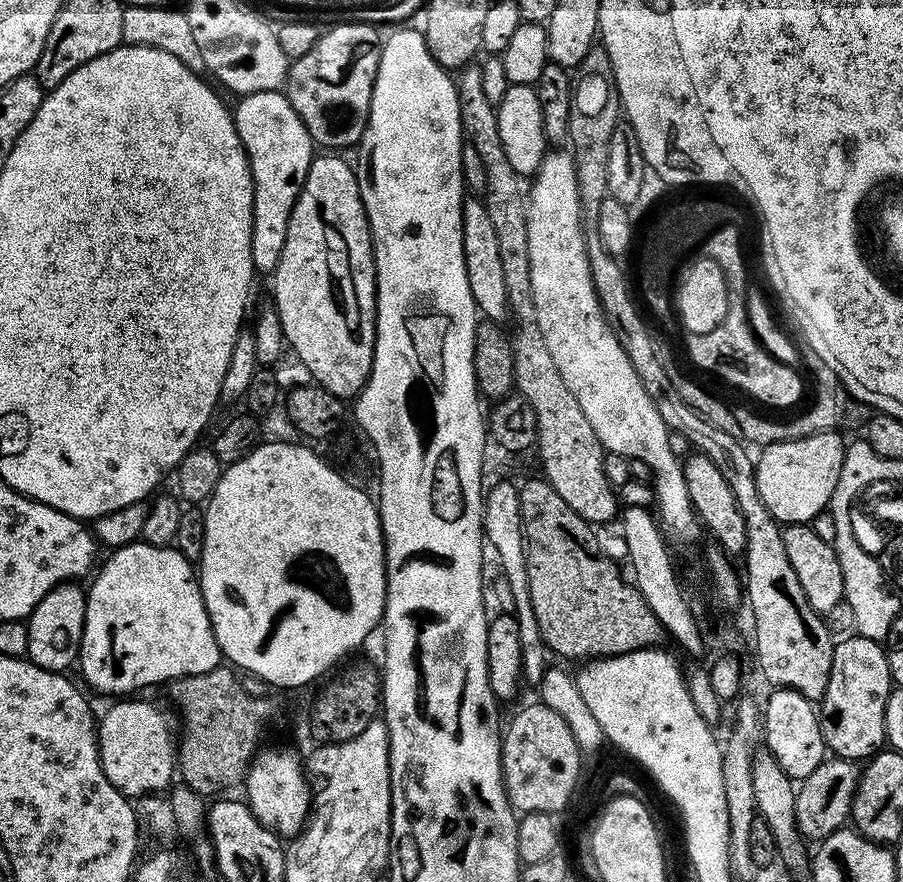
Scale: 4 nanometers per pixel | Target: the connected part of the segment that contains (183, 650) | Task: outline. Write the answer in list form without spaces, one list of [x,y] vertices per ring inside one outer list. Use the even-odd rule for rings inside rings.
[[[135,542],[123,548],[117,548],[110,556],[112,557],[101,566],[100,573],[96,577],[94,577],[95,575],[91,577],[91,580],[93,579],[92,585],[87,585],[86,588],[88,598],[86,602],[86,622],[84,623],[84,633],[82,634],[78,657],[78,669],[80,668],[81,674],[84,675],[85,682],[94,691],[101,692],[104,696],[112,696],[108,698],[124,698],[129,694],[139,693],[136,692],[139,688],[148,688],[151,684],[161,684],[161,686],[164,686],[173,680],[181,680],[184,676],[206,674],[210,670],[221,667],[222,657],[220,647],[214,638],[214,630],[212,629],[212,623],[204,605],[198,572],[194,567],[193,561],[187,560],[175,546],[159,548],[153,544],[143,542]]]

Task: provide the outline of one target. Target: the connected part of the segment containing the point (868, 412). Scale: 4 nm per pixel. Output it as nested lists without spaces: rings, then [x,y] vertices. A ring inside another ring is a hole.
[[[801,343],[799,345],[799,355],[802,357],[802,364],[805,364],[812,371],[812,376],[816,379],[814,395],[818,397],[820,404],[810,404],[807,409],[808,412],[802,413],[797,420],[792,420],[789,424],[775,424],[772,420],[759,420],[752,412],[737,411],[738,427],[742,430],[743,439],[749,445],[767,446],[787,440],[797,440],[815,432],[845,430],[844,428],[858,428],[860,430],[874,415],[873,409],[869,408],[867,404],[852,398],[852,395],[844,388],[844,384],[834,374],[834,370],[830,370],[830,366],[826,366],[826,362],[822,362],[822,358],[818,358],[818,354],[811,343]]]

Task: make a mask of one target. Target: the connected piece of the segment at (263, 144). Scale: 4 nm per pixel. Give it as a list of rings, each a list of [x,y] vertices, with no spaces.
[[[283,91],[249,92],[241,100],[244,101],[234,108],[234,119],[254,182],[254,218],[250,238],[252,266],[257,273],[271,274],[278,266],[282,246],[286,246],[286,226],[290,226],[294,202],[312,165],[314,141]]]

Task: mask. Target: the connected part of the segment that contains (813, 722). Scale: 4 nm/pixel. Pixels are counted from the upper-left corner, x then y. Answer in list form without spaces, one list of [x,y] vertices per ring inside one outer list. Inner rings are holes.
[[[777,688],[769,693],[768,701],[763,701],[762,704],[763,743],[766,751],[778,762],[778,766],[782,766],[784,773],[793,782],[801,782],[826,757],[817,705],[789,688]]]

